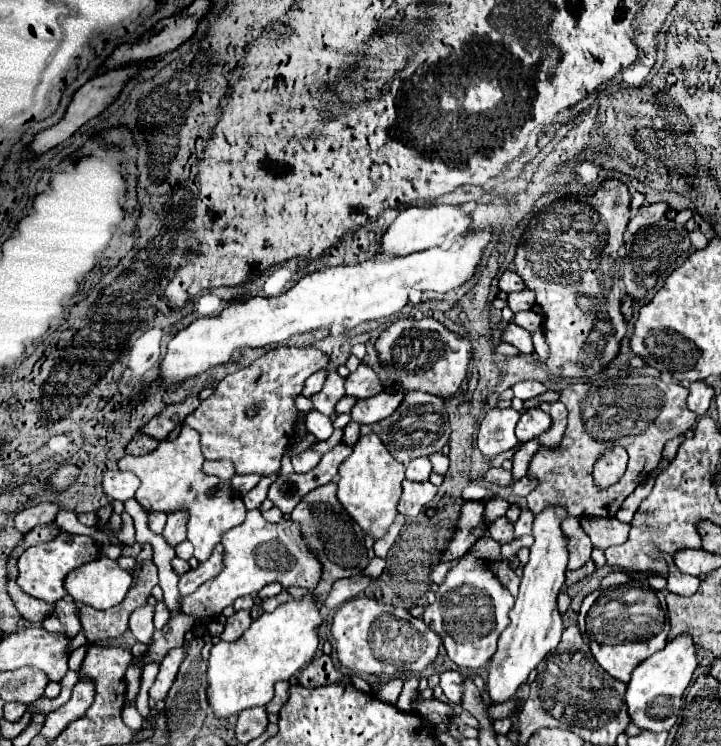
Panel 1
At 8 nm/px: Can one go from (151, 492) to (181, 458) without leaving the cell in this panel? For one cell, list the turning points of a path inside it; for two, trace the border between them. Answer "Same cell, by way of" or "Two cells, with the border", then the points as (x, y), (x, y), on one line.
Same cell, by way of (164, 470)

